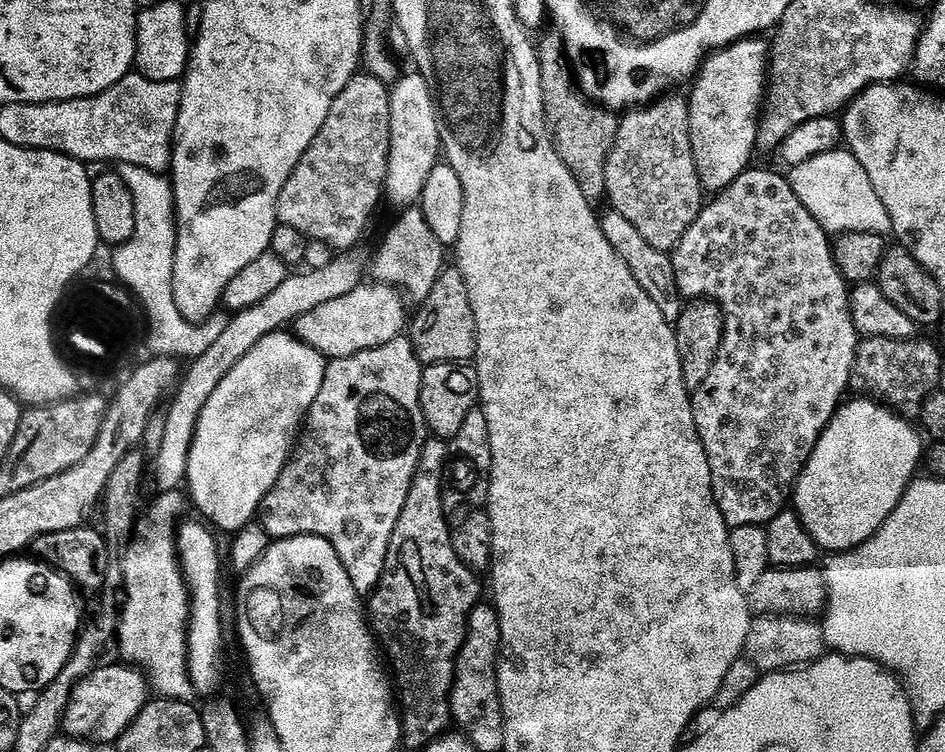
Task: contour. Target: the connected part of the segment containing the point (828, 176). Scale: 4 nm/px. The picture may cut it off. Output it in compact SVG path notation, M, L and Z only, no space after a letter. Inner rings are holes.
M837 150L827 152L818 158L810 158L810 162L802 162L802 166L791 169L790 179L794 194L810 210L810 214L829 234L839 234L841 232L865 232L866 234L878 234L888 238L893 235L890 214L886 214L886 206L882 206L882 198L874 194L874 186L870 183L870 177L866 170L862 170L862 162L854 158L847 150Z

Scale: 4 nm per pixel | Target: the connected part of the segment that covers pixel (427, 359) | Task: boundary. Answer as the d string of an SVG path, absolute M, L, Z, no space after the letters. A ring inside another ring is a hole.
M455 266L445 267L441 272L438 282L434 282L434 287L430 289L430 294L426 294L424 300L419 301L420 309L414 312L410 320L410 339L412 348L416 351L416 357L420 363L427 366L429 364L459 364L472 362L476 359L476 323L474 322L474 310L470 306L470 294L466 290L466 278L462 278L460 269Z

